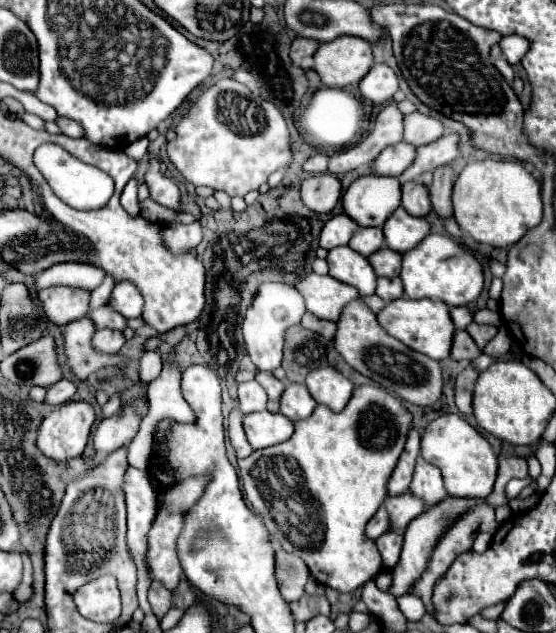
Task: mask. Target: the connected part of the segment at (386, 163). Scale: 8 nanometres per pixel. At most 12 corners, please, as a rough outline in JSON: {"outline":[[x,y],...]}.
{"outline":[[397,143],[377,157],[379,175],[399,177],[415,161],[415,145]]}

